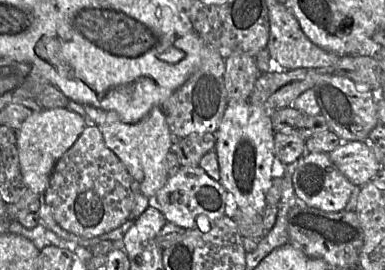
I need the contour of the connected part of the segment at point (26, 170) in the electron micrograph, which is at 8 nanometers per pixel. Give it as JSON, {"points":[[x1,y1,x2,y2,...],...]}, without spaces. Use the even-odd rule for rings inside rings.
{"points":[[66,108,42,109,28,117,16,131,17,149,23,180,28,189,45,193,57,161,76,142,86,128,79,114]]}

